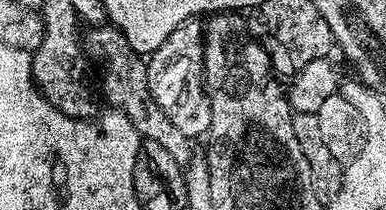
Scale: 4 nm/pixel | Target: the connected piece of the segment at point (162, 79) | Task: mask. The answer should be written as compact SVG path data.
M178 29L173 37L167 39L162 46L155 48L153 54L148 55L147 84L149 96L163 108L167 120L183 132L190 140L208 135L211 124L211 104L205 91L205 43L200 29Z

